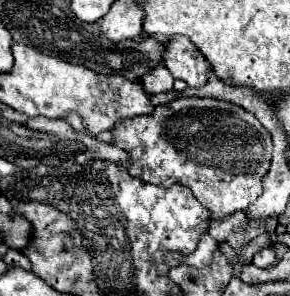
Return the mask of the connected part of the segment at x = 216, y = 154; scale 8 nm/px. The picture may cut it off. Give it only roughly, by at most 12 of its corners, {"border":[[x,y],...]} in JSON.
{"border":[[215,98],[121,120],[123,166],[211,218],[263,192],[271,134]]}

